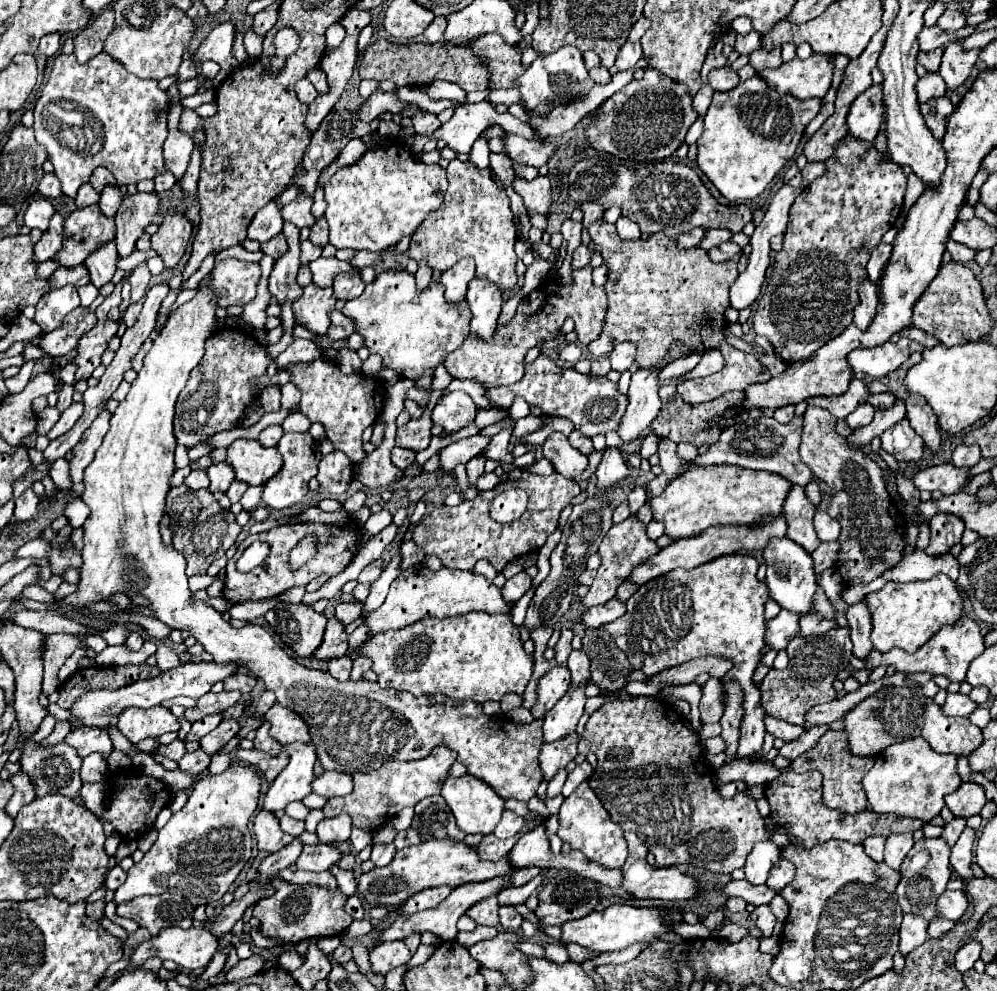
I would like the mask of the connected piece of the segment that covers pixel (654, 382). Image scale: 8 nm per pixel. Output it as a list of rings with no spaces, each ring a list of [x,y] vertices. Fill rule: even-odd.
[[[675,340],[669,346],[669,354],[663,362],[659,362],[653,368],[639,368],[633,378],[631,378],[631,386],[629,386],[629,406],[627,412],[621,420],[619,426],[619,436],[623,442],[631,442],[639,436],[639,432],[643,432],[653,418],[657,416],[657,412],[661,410],[661,400],[659,400],[659,372],[673,360],[677,358],[685,358],[689,356],[689,350],[685,348],[683,342]]]

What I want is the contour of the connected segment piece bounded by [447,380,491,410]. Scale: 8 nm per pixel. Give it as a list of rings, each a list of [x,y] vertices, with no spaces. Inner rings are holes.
[[[453,380],[449,384],[447,392],[453,392],[453,390],[467,392],[473,398],[473,402],[475,402],[475,406],[479,410],[489,410],[491,408],[491,402],[487,400],[487,388],[483,384],[479,384],[479,382],[475,382],[475,380]]]

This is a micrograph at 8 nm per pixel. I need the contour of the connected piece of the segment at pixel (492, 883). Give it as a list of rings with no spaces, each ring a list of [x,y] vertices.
[[[501,876],[501,878],[495,878],[495,880],[487,880],[487,882],[475,882],[475,884],[463,884],[461,888],[455,888],[447,900],[443,900],[437,908],[433,910],[423,910],[423,912],[415,912],[411,916],[399,916],[377,940],[375,944],[379,942],[387,942],[387,940],[403,940],[407,938],[409,934],[423,934],[423,932],[433,932],[435,936],[439,936],[441,940],[455,940],[457,936],[457,930],[455,930],[455,922],[461,914],[465,914],[473,904],[477,904],[479,900],[485,900],[487,896],[493,896],[497,894],[505,884],[507,884],[509,876]]]

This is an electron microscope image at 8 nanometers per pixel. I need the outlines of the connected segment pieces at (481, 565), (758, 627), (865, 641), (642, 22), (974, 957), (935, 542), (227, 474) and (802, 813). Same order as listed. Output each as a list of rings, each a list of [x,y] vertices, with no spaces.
[[[479,560],[477,564],[475,564],[475,568],[473,568],[473,572],[475,574],[481,574],[481,576],[485,576],[487,580],[493,580],[495,576],[497,576],[497,572],[495,572],[495,568],[487,562],[487,560]]]
[[[727,554],[721,558],[715,558],[703,566],[697,566],[693,570],[673,570],[667,572],[647,584],[643,584],[629,600],[627,600],[627,612],[603,626],[611,634],[611,638],[617,642],[617,646],[627,654],[631,666],[635,670],[641,670],[647,676],[657,676],[659,672],[667,668],[675,668],[687,660],[701,658],[701,656],[727,656],[733,660],[733,670],[729,670],[721,684],[725,680],[737,680],[745,692],[743,700],[743,722],[741,722],[741,744],[739,744],[739,758],[759,760],[763,738],[765,738],[765,724],[763,724],[763,708],[761,708],[761,694],[753,682],[753,672],[761,658],[761,648],[765,646],[765,616],[763,608],[769,598],[767,584],[759,582],[755,578],[759,568],[759,562],[749,554]]]
[[[859,602],[847,610],[847,620],[851,628],[851,640],[853,640],[853,656],[859,660],[865,660],[871,650],[871,614],[867,610],[865,602]]]
[[[641,16],[635,24],[633,24],[633,28],[631,28],[631,32],[629,32],[629,40],[631,42],[637,42],[637,40],[641,40],[641,36],[649,30],[649,20],[645,18],[645,16]]]
[[[974,940],[964,945],[955,955],[955,966],[963,974],[980,959],[981,945]]]
[[[943,512],[939,516],[933,516],[929,520],[929,526],[931,526],[931,542],[925,552],[931,556],[947,554],[949,548],[961,540],[961,534],[965,530],[965,524],[957,516]]]
[[[217,462],[217,464],[209,466],[207,472],[209,472],[209,480],[211,480],[211,486],[209,486],[211,492],[225,494],[227,488],[231,486],[231,482],[235,480],[235,472],[231,470],[231,464],[227,464],[227,462]]]
[[[793,770],[783,772],[779,778],[767,784],[765,798],[769,800],[769,806],[771,806],[771,818],[775,818],[781,828],[795,834],[801,840],[803,848],[813,848],[833,838],[861,844],[867,836],[873,836],[873,834],[889,836],[893,832],[915,832],[917,828],[923,826],[921,820],[897,816],[897,814],[877,814],[871,810],[845,814],[845,812],[827,808],[821,798],[821,772],[819,770],[811,770],[805,774],[797,774]]]

